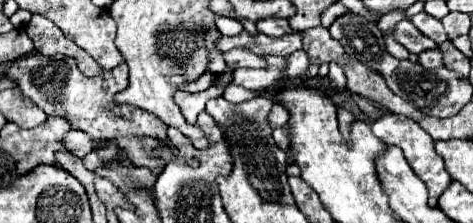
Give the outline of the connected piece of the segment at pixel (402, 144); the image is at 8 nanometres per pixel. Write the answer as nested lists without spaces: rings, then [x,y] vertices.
[[[388,113],[388,115],[380,117],[378,121],[374,121],[374,123],[372,123],[372,131],[374,131],[376,137],[380,137],[382,141],[386,141],[388,145],[396,145],[396,147],[400,147],[400,149],[404,151],[406,161],[410,163],[410,167],[414,169],[414,173],[426,183],[426,187],[428,187],[428,191],[430,191],[428,205],[430,205],[430,207],[436,207],[438,197],[450,187],[452,177],[448,175],[442,157],[440,157],[440,155],[436,153],[436,149],[434,149],[434,139],[432,139],[426,131],[422,131],[422,127],[420,127],[416,121],[404,119],[404,117],[396,117],[396,115],[392,115],[392,113]]]

